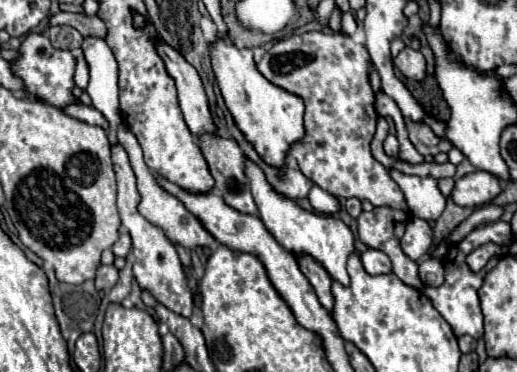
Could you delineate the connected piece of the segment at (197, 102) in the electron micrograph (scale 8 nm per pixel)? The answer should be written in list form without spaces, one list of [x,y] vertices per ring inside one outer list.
[[[159,35],[155,37],[155,49],[165,63],[167,73],[171,75],[171,79],[177,85],[177,99],[181,101],[181,111],[183,111],[189,131],[195,137],[199,137],[203,133],[213,133],[215,123],[211,121],[213,117],[209,113],[207,95],[205,95],[203,83],[201,83],[195,67],[191,63],[187,63],[185,57],[177,49],[167,45]]]

